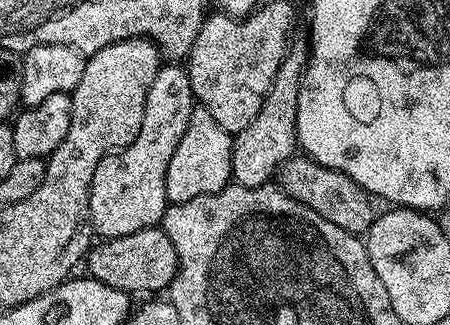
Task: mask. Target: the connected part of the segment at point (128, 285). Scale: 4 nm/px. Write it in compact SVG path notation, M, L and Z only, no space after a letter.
M156 225L141 229L137 233L129 233L125 237L96 242L85 256L86 267L86 274L90 278L105 285L113 285L113 289L128 293L163 293L170 288L175 274L179 271L179 258L177 249L173 249L173 241L169 241L162 226Z

